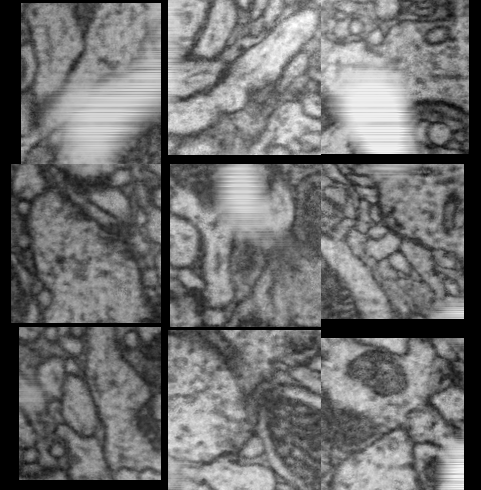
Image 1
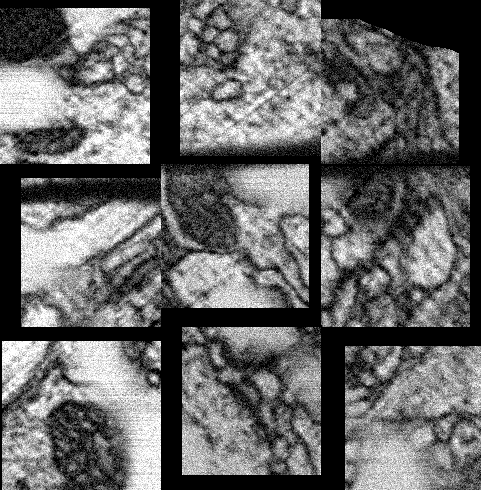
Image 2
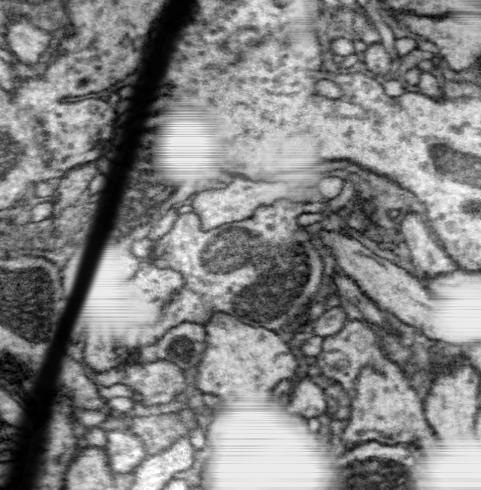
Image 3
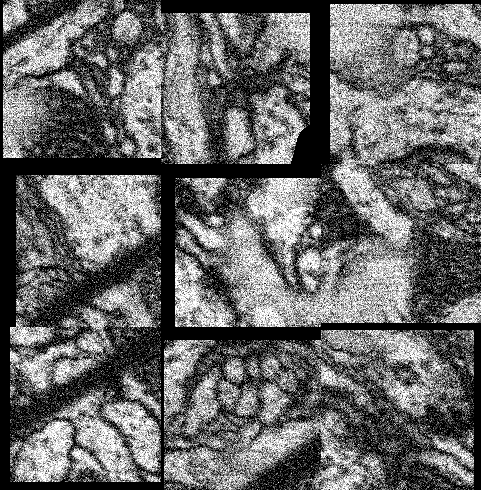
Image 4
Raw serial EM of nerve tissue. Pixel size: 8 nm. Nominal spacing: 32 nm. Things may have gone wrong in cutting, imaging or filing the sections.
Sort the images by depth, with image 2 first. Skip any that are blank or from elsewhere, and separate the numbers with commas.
2, 3, 1, 4

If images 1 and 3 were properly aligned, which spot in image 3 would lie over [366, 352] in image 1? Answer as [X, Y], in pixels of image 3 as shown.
[239, 227]

